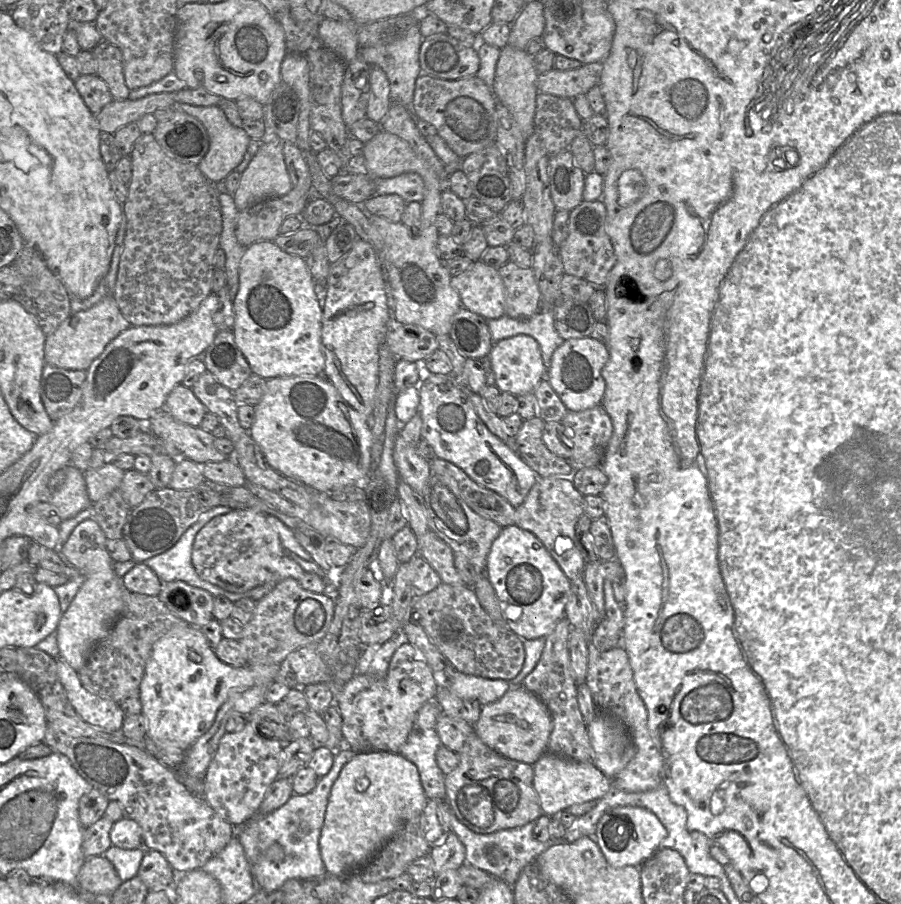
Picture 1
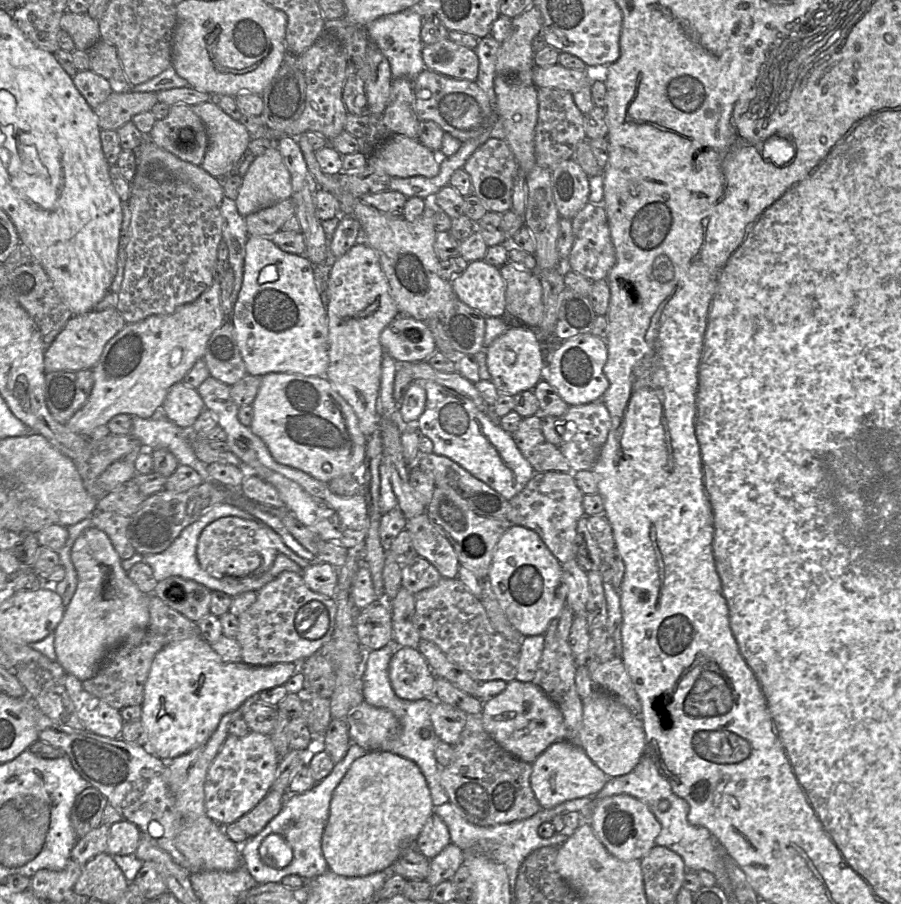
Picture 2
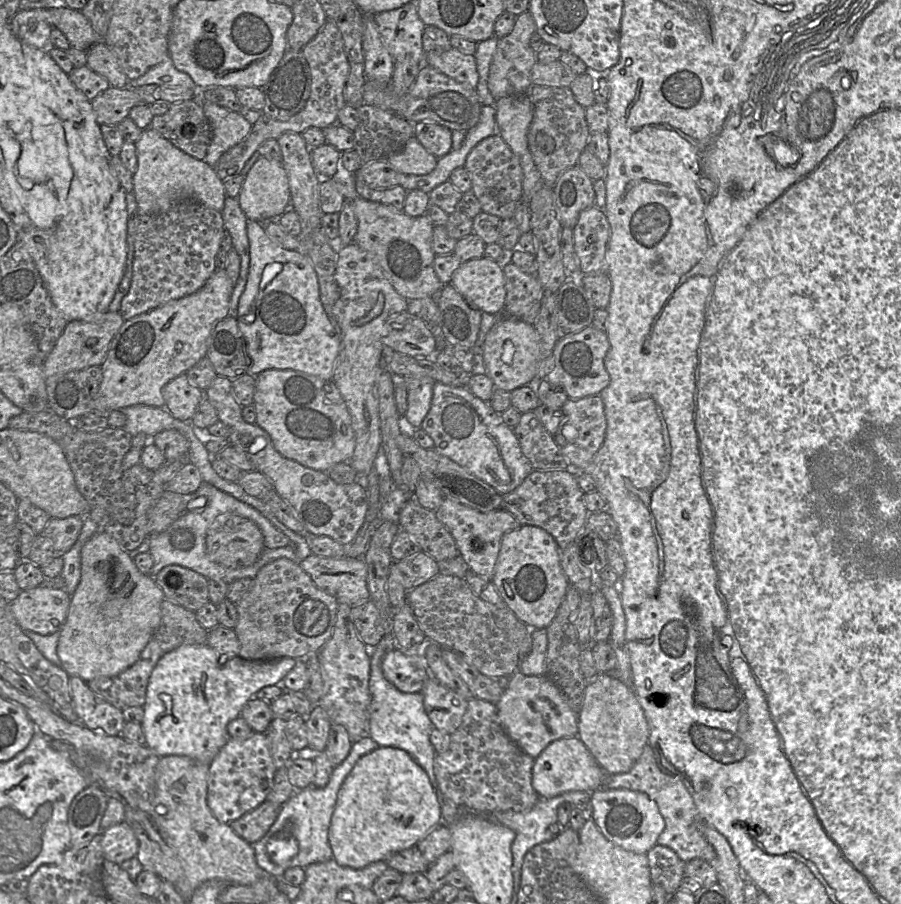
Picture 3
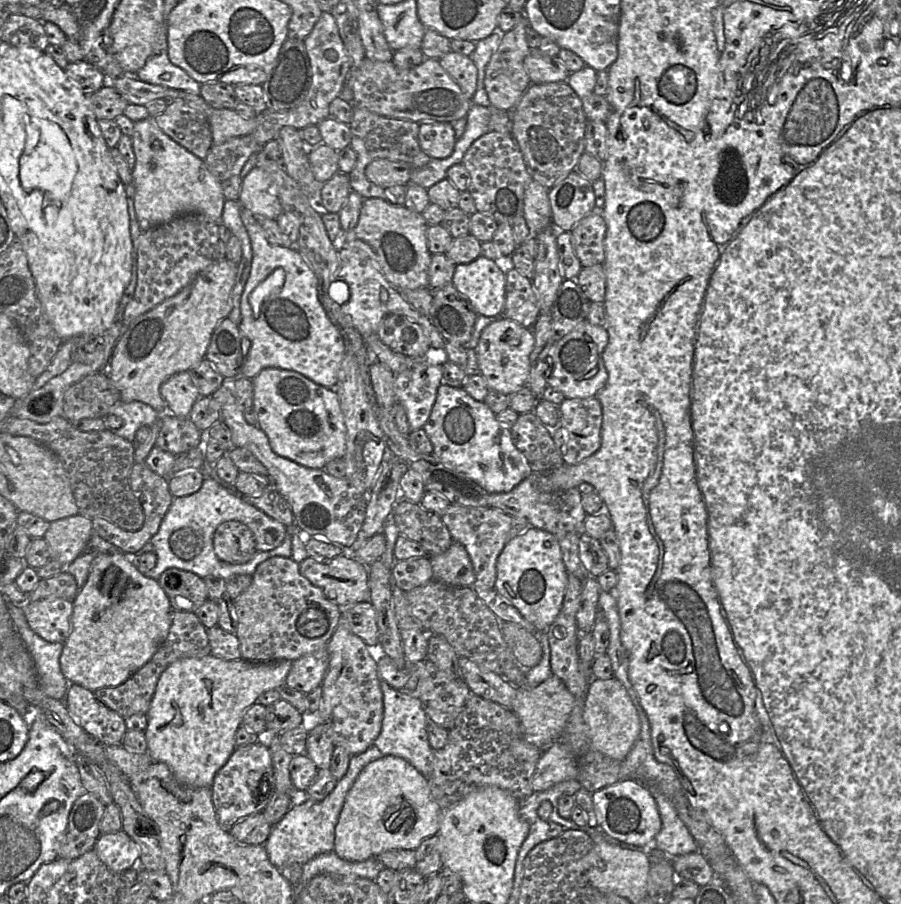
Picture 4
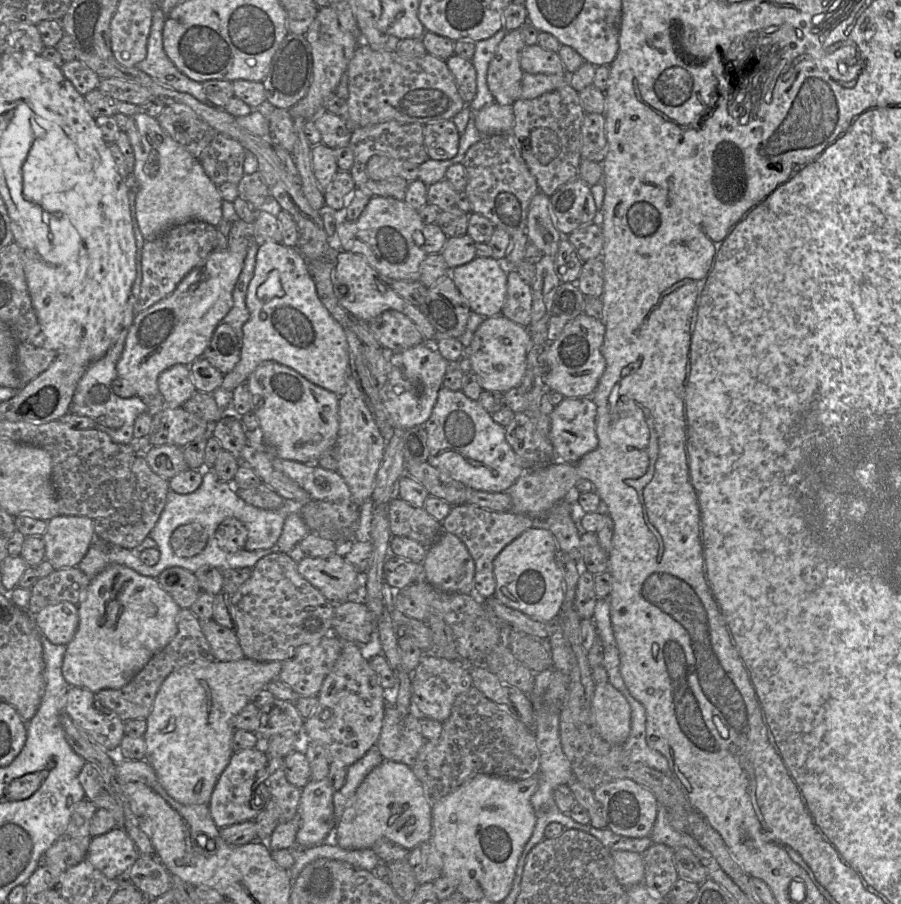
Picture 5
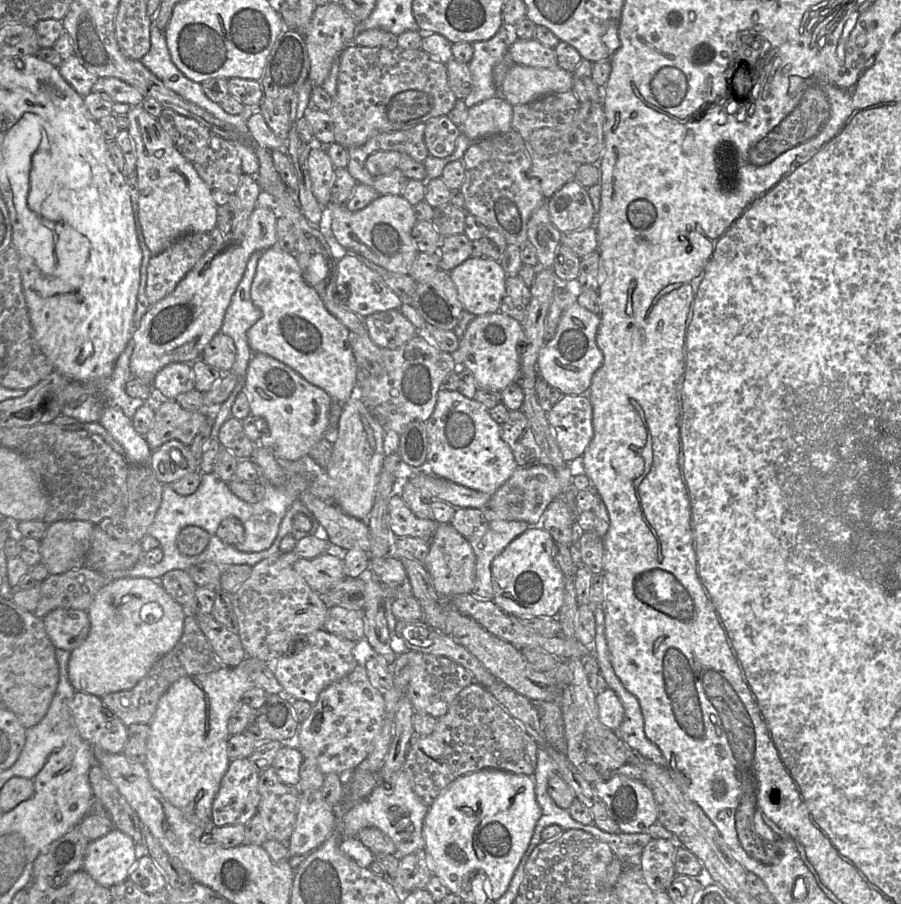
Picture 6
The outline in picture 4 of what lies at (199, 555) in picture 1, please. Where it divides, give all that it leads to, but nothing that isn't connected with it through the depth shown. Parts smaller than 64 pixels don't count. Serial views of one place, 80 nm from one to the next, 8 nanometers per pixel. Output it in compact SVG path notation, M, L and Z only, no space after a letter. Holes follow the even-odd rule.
M236 520L225 521L217 527L213 547L220 560L231 564L246 563L256 553L252 531Z

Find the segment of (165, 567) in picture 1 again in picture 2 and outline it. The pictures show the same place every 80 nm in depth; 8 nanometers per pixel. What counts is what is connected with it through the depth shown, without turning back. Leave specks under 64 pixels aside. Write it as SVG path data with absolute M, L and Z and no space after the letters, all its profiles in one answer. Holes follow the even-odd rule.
M223 503L214 505L212 509L210 509L206 514L202 515L197 521L184 528L180 535L166 550L157 554L145 555L143 562L151 567L154 577L158 582L171 576L179 576L181 578L193 580L199 584L202 584L211 591L224 592L230 597L235 597L236 595L246 592L243 584L230 584L209 575L201 568L197 559L197 543L202 531L213 521L227 516L236 516L247 520L259 521L248 512L230 504Z

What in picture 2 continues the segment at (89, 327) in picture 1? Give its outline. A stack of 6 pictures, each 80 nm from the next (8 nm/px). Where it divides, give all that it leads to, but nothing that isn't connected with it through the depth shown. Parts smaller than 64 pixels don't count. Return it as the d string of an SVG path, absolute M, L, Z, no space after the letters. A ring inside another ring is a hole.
M114 307L103 311L90 311L73 315L44 351L44 371L80 371L93 369L107 342L125 325L126 321Z

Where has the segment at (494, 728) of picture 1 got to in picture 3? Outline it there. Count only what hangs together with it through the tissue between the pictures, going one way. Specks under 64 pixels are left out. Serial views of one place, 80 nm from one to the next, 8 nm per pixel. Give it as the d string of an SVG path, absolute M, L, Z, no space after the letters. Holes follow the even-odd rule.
M516 670L507 679L503 695L496 706L498 719L504 731L524 752L535 759L553 741L578 735L579 713L571 708L558 686L546 676L525 676Z

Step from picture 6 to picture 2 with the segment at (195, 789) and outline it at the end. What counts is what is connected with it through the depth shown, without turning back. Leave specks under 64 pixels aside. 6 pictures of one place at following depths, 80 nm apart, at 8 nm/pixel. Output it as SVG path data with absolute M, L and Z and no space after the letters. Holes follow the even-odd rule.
M202 636L188 638L182 641L173 642L162 650L160 650L151 665L149 676L144 685L144 699L142 702L142 714L140 721L142 722L148 736L148 748L150 751L163 761L170 761L180 755L192 751L205 744L216 730L221 718L243 705L248 699L255 699L263 690L274 688L276 686L284 686L284 684L299 670L297 663L277 663L271 666L251 666L244 662L225 663L220 656L212 649L211 645L205 641Z

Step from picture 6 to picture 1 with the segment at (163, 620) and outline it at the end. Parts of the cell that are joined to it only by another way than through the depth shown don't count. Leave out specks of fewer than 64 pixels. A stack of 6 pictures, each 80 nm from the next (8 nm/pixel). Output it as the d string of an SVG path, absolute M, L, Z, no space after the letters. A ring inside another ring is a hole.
M86 519L79 523L60 549L64 563L70 563L85 577L67 611L58 623L57 644L59 657L77 672L85 665L95 645L105 638L121 616L124 602L122 599L122 579L115 573L106 546L106 536L98 523Z

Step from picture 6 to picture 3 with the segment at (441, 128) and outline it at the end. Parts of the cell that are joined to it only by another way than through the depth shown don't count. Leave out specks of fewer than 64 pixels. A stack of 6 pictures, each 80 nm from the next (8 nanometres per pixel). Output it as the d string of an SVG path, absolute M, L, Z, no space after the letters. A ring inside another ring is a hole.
M426 120L415 123L415 137L437 158L452 150L452 130L436 122Z

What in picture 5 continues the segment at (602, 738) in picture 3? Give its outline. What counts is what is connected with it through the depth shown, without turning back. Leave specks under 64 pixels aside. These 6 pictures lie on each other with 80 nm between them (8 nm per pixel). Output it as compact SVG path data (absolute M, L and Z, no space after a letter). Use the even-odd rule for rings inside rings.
M610 682L595 686L591 710L596 728L604 740L614 745L627 740L631 728L631 707Z

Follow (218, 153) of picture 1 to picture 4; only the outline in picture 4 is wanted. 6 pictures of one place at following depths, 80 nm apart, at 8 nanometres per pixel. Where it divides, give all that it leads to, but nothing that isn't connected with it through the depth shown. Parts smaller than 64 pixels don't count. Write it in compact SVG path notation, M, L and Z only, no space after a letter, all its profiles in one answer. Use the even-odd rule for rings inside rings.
M211 108L208 121L213 145L219 145L232 137L250 134L257 126L256 118L244 118L234 109Z

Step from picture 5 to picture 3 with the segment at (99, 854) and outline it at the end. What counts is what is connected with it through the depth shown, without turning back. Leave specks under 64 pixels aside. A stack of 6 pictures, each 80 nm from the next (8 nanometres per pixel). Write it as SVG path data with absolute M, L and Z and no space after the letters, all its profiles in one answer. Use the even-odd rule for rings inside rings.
M123 822L102 832L101 847L106 860L120 865L136 857L139 843L133 829Z

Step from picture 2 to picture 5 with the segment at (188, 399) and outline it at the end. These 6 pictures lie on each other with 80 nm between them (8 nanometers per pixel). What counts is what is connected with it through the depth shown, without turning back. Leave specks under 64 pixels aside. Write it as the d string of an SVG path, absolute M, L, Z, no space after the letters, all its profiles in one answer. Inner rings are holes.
M176 364L163 371L158 377L158 389L166 406L182 407L196 391L190 367Z

